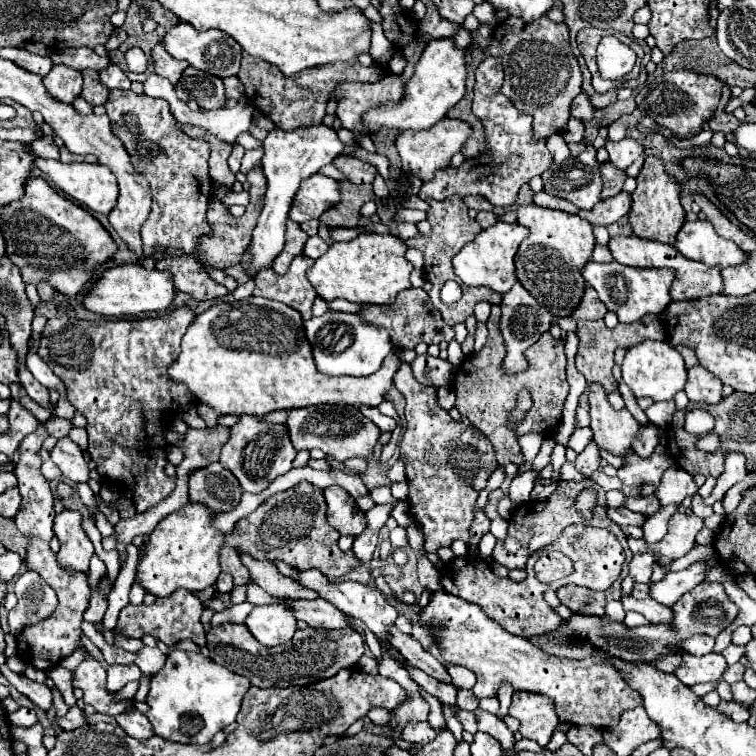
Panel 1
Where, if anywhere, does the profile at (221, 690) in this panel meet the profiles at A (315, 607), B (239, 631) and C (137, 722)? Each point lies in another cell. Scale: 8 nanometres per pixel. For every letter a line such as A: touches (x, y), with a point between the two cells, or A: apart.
A: apart
B: touches (231, 670)
C: touches (150, 724)

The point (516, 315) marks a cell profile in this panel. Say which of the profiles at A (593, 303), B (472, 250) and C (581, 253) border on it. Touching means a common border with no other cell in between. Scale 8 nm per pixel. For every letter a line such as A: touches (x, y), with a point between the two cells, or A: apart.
A: apart
B: touches (510, 287)
C: touches (535, 299)

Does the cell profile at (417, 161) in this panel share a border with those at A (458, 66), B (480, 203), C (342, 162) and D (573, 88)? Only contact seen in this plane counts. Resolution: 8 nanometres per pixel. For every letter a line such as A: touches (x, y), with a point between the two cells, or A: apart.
A: touches (424, 129)
B: apart
C: apart
D: touches (469, 125)

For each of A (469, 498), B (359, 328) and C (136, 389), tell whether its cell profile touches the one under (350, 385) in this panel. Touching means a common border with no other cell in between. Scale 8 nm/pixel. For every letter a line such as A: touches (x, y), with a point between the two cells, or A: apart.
A: touches (396, 372)
B: touches (336, 375)
C: touches (175, 358)

